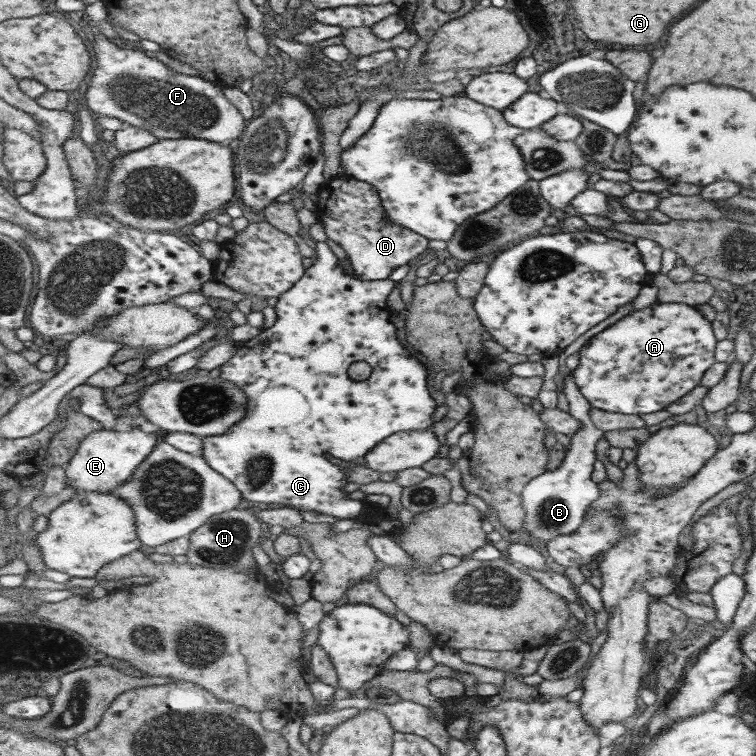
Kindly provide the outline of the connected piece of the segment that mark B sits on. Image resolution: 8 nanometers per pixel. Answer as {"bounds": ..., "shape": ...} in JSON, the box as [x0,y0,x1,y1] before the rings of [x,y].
{"bounds":[523,374,606,546],"shape":[[[570,374],[565,378],[563,392],[569,400],[569,412],[579,419],[581,426],[579,432],[571,437],[571,444],[565,450],[565,458],[559,467],[544,472],[527,484],[523,492],[523,505],[527,508],[527,524],[523,530],[530,534],[533,540],[543,542],[543,546],[561,535],[573,535],[583,525],[587,510],[603,496],[597,482],[591,480],[593,464],[597,460],[595,450],[599,440],[604,438],[606,431],[601,430],[592,419],[591,411],[594,407],[587,397],[580,391],[574,376]]]}

